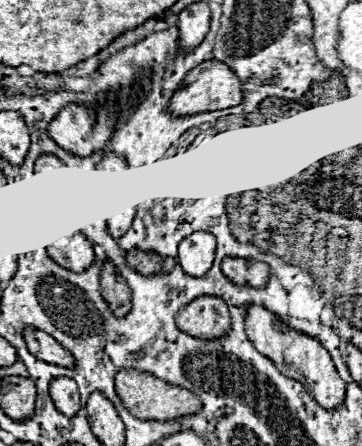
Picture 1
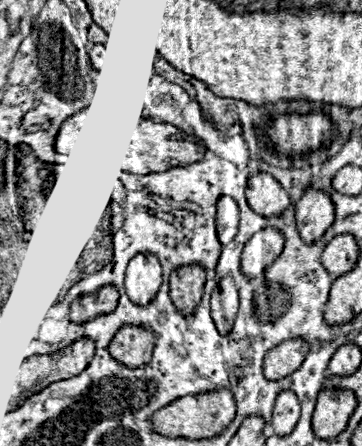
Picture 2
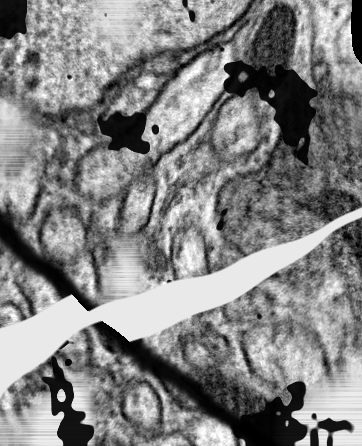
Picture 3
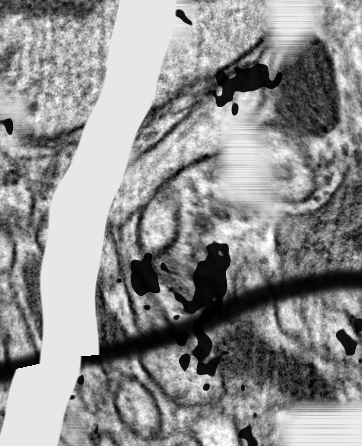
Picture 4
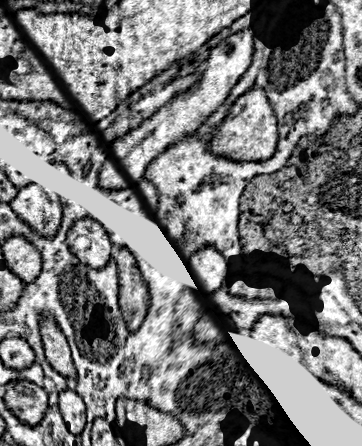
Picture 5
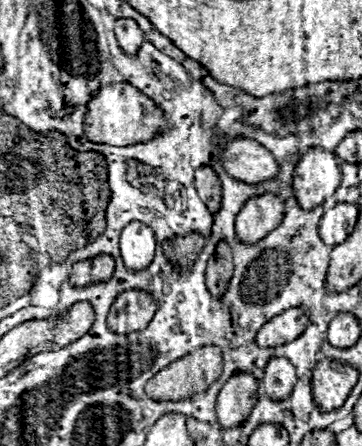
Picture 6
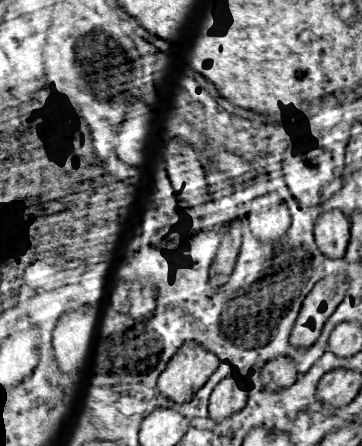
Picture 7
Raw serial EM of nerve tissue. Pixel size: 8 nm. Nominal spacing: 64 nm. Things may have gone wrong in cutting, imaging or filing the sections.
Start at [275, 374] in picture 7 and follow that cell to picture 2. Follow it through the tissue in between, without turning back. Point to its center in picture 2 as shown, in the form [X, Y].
[287, 412]

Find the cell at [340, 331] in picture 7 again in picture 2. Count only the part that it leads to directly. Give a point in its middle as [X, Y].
[350, 356]

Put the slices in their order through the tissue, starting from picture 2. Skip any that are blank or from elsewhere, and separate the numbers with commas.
2, 6, 1, 5, 4, 3, 7

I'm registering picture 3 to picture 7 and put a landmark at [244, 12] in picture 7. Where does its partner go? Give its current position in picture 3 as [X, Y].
[77, 4]

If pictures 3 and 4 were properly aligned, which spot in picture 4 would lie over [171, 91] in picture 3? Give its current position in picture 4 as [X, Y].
[203, 108]

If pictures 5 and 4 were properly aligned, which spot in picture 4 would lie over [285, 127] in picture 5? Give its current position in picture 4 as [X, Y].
[320, 178]

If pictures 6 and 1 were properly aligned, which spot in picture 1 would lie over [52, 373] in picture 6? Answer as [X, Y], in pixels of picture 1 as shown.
[282, 404]

